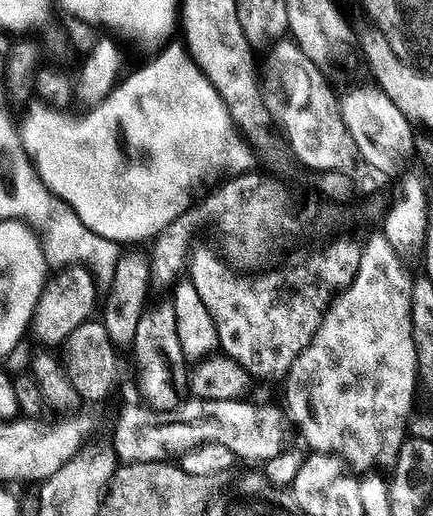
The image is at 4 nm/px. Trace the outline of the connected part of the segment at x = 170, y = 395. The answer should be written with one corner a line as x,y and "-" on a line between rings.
170,302
148,306
135,330
131,344
133,361
137,364
137,389
141,392
140,400
150,409
174,409
183,400
183,390
187,385
187,362
183,355
183,347
179,345
176,334
174,307

